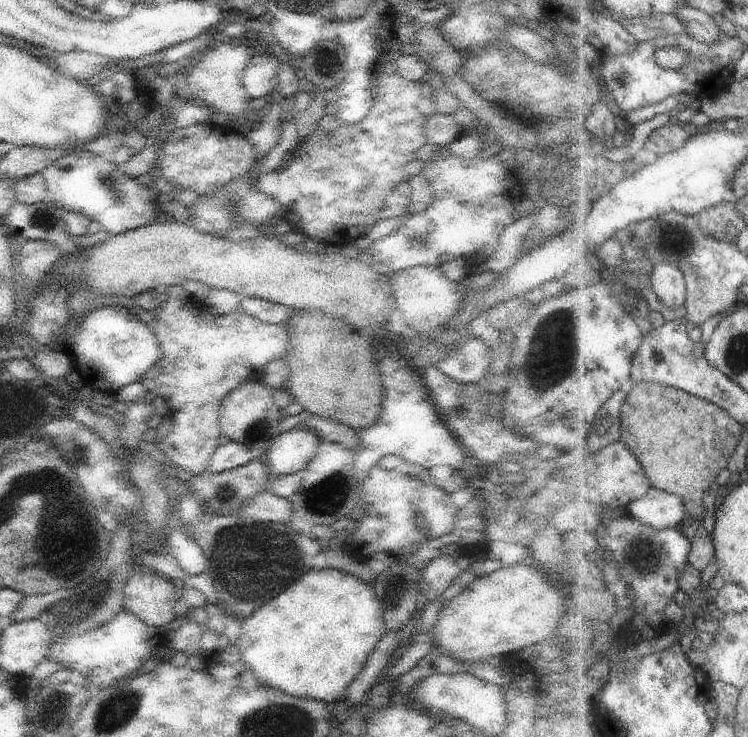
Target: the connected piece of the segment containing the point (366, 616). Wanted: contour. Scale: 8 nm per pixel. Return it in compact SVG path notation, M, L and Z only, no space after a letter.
M329 568L325 570L310 570L306 572L301 578L298 578L294 585L291 585L286 591L282 592L278 597L275 597L260 606L258 610L254 612L246 621L242 624L240 639L235 643L239 654L241 655L242 663L249 667L249 670L255 675L258 681L266 684L267 687L271 687L280 690L282 693L296 696L297 698L315 699L324 703L338 702L343 700L347 696L348 688L372 652L374 648L382 641L382 638L387 634L385 628L385 619L383 616L383 607L381 601L378 600L374 593L373 586L363 582L356 576L344 573L343 571Z

